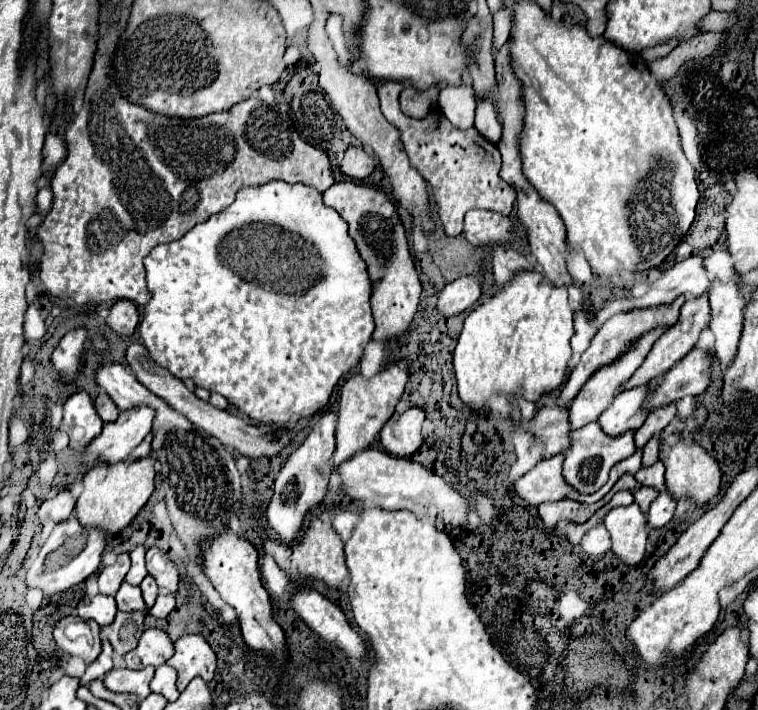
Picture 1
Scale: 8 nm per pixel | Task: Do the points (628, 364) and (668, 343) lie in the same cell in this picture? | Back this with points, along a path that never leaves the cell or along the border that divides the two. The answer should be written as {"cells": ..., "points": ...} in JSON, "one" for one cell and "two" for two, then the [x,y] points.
{"cells":"two","points":[[622,383],[622,381],[629,380],[637,371],[637,368],[641,366],[642,361],[645,361],[653,344],[662,336],[663,330]]}

